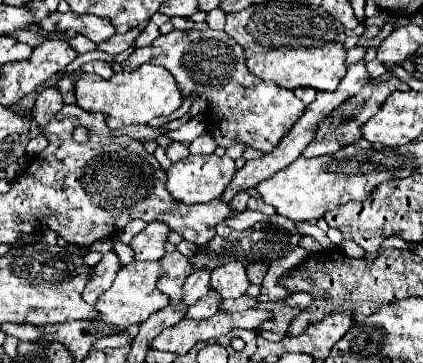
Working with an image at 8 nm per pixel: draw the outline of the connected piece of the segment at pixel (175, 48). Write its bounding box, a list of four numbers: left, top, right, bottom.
[123,29,305,153]

